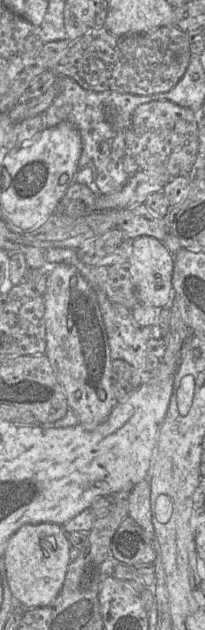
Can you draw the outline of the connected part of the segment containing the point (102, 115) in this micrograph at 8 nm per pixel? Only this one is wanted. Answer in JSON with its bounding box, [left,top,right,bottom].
[42,75,151,168]

